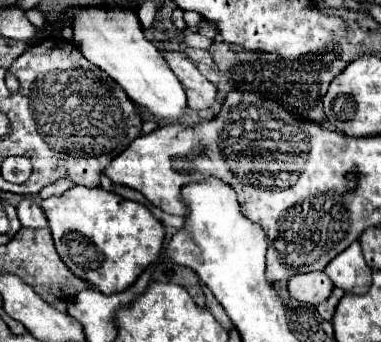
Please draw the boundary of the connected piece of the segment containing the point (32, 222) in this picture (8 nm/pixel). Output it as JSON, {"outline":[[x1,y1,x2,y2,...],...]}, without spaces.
{"outline":[[22,200,18,204,18,220,26,228,46,228,48,226,48,220,42,208,32,200]]}

